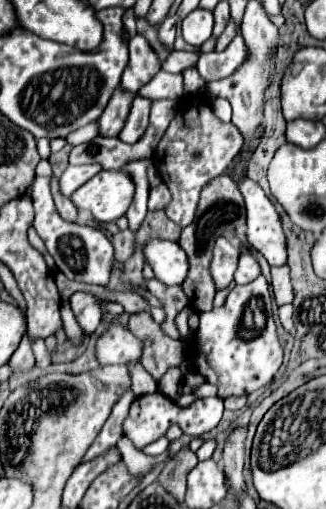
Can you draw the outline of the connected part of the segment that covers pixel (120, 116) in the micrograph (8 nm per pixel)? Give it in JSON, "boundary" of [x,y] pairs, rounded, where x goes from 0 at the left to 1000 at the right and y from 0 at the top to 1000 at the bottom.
{"boundary":[[[353,175],[328,214],[316,218],[316,226],[298,234],[298,253],[304,253],[304,265],[334,265],[334,269],[353,269],[383,234],[390,234],[390,222],[396,222],[396,210],[402,210],[402,198],[408,191],[396,183],[377,183],[371,175]]]}

